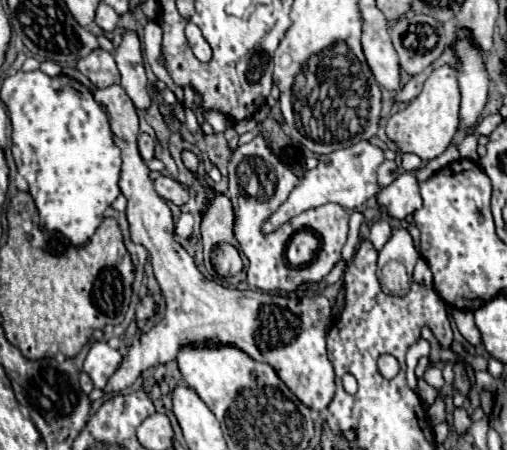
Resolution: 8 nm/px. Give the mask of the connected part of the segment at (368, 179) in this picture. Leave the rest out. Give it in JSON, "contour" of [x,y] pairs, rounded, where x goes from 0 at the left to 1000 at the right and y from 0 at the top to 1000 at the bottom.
{"contour":[[[704,316],[700,324],[684,324],[677,333],[661,333],[653,342],[629,347],[625,373],[609,378],[598,391],[598,400],[582,413],[582,422],[570,431],[570,440],[527,484],[527,493],[519,493],[519,502],[515,502],[519,520],[546,511],[550,502],[558,502],[558,493],[594,476],[598,467],[625,462],[645,449],[665,449],[669,458],[677,458],[684,467],[712,462],[732,436],[740,436],[748,427],[744,373],[755,364],[755,356],[759,356],[755,333],[728,316]]]}

